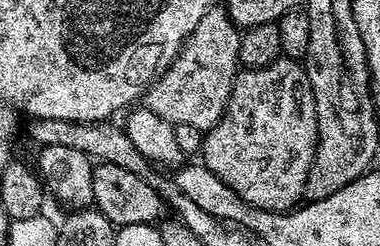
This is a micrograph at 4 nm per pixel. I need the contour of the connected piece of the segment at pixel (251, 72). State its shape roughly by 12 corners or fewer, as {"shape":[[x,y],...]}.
{"shape":[[280,58],[236,75],[201,163],[266,212],[304,199],[313,86]]}

